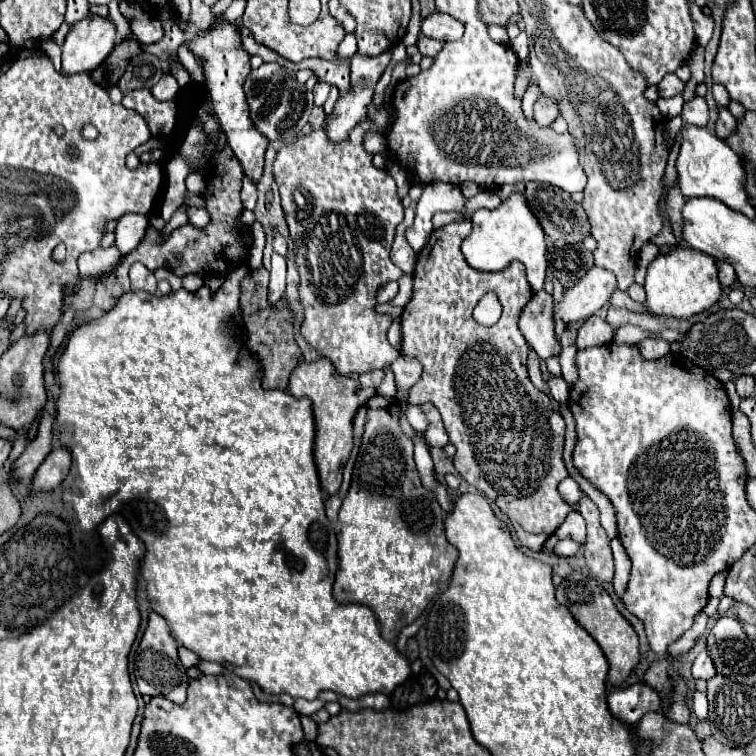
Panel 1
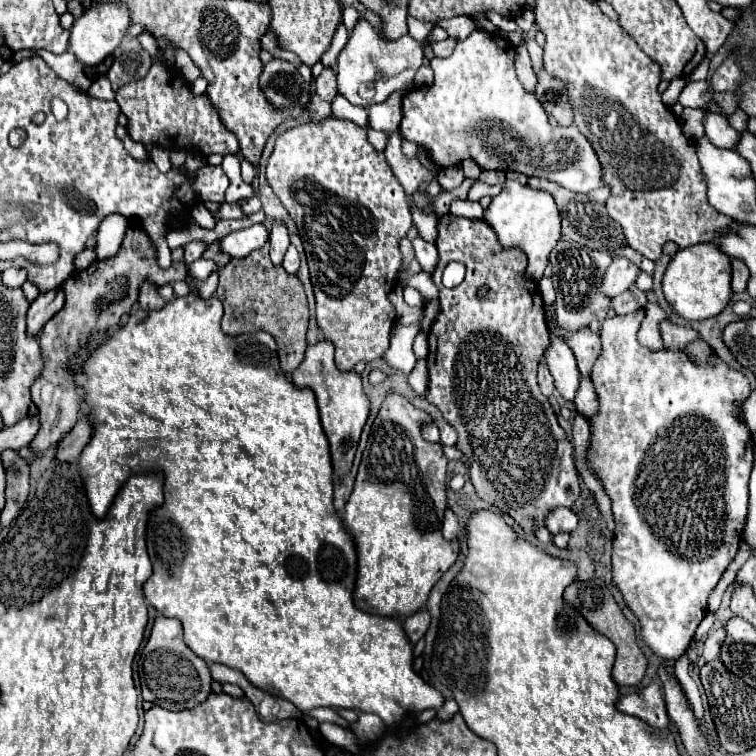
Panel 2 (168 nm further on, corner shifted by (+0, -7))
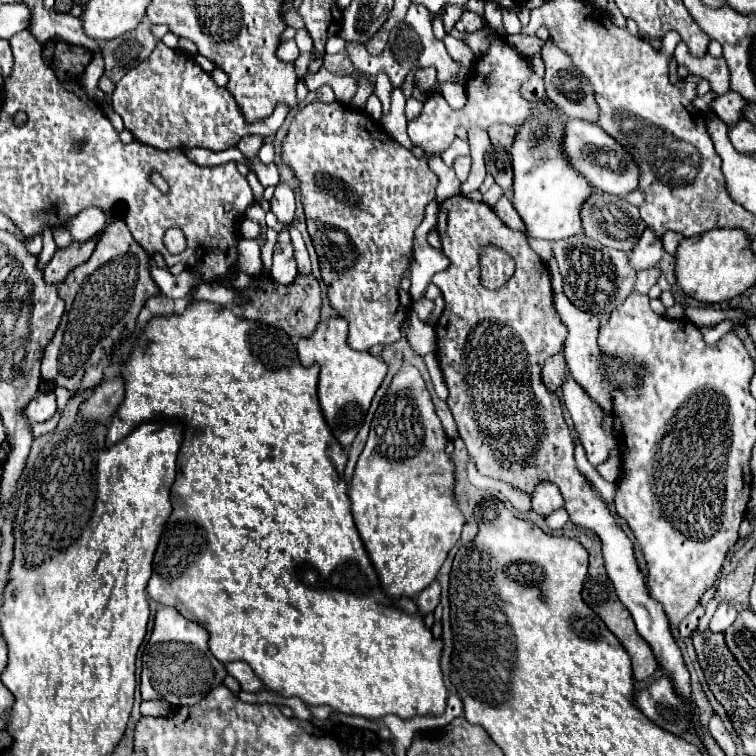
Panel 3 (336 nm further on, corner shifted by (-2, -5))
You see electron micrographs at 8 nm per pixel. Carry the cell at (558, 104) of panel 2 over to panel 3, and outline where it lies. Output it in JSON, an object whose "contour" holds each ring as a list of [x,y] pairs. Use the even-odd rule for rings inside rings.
{"contour":[[[548,39],[544,43],[542,59],[546,63],[546,75],[544,75],[546,95],[552,99],[552,103],[558,105],[562,109],[562,113],[566,113],[568,117],[576,117],[576,119],[596,123],[600,109],[598,109],[598,103],[594,99],[594,89],[592,89],[590,81],[572,65],[572,59],[562,49],[558,49],[552,39]]]}

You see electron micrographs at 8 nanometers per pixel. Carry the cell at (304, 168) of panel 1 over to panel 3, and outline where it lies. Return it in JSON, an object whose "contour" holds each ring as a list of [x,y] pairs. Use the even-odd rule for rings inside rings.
{"contour":[[[314,101],[304,105],[300,111],[296,111],[292,125],[288,129],[288,135],[284,139],[282,145],[282,159],[292,167],[292,171],[296,173],[298,181],[300,181],[300,193],[302,193],[302,203],[304,203],[304,211],[306,211],[306,223],[308,223],[308,233],[312,237],[312,243],[316,247],[316,253],[320,257],[320,271],[322,271],[322,279],[328,285],[328,299],[332,303],[332,307],[338,311],[338,315],[342,315],[348,325],[350,325],[350,335],[348,335],[348,345],[356,351],[368,351],[372,345],[388,345],[394,343],[402,337],[402,329],[404,329],[404,321],[410,315],[410,307],[412,307],[412,297],[410,293],[406,293],[400,287],[400,279],[404,275],[404,271],[408,269],[410,261],[412,261],[412,245],[414,245],[414,231],[416,227],[422,223],[424,219],[424,209],[430,201],[434,201],[434,189],[438,185],[438,175],[428,167],[428,155],[424,157],[416,157],[410,149],[402,147],[400,143],[396,143],[378,121],[372,121],[372,117],[368,117],[368,113],[364,111],[354,111],[344,103],[332,101],[332,103],[322,103],[322,101]]]}

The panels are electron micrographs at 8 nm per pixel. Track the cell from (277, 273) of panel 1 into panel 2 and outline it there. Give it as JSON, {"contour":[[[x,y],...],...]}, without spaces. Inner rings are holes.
{"contour":[[[274,223],[272,231],[270,231],[270,259],[274,265],[282,265],[288,245],[290,245],[290,241],[288,241],[286,227],[280,223]]]}

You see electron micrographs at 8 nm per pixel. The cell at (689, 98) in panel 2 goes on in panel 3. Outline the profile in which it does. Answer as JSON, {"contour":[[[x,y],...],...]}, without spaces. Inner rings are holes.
{"contour":[[[728,91],[724,95],[716,95],[712,101],[712,111],[726,123],[726,125],[734,125],[736,121],[740,121],[744,117],[744,109],[746,109],[746,101],[734,93]]]}

